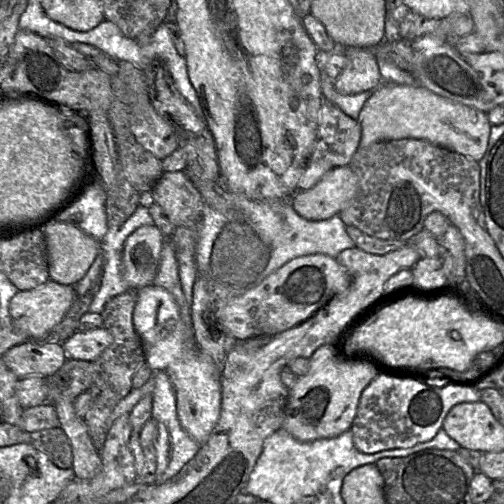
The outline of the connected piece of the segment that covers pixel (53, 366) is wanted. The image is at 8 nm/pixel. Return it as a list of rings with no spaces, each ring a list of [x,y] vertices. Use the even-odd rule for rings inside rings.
[[[28,340],[8,349],[1,357],[17,378],[52,376],[67,359],[63,343],[54,340]]]

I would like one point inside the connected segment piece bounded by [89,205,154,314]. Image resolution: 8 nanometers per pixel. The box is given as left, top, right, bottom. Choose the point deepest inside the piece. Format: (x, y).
(112, 283)

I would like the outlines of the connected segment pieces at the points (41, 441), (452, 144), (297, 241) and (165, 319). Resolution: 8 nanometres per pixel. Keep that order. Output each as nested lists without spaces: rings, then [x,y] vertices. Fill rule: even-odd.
[[[60,427],[32,432],[28,435],[28,443],[45,454],[57,467],[61,469],[72,467],[71,444]]]
[[[381,84],[365,103],[358,121],[362,130],[359,148],[364,148],[380,141],[412,138],[428,141],[467,156],[477,162],[486,152],[492,127],[487,113],[441,97],[419,84],[416,86]]]
[[[232,193],[228,196],[228,209],[218,212],[204,202],[204,213],[200,221],[199,237],[195,249],[197,274],[203,277],[215,304],[215,313],[232,299],[257,286],[269,274],[290,260],[310,254],[324,254],[335,258],[344,250],[355,247],[346,232],[339,215],[327,220],[311,221],[299,216],[291,205],[291,199],[256,201]]]
[[[154,284],[136,291],[132,321],[143,346],[145,361],[153,372],[166,372],[175,394],[181,426],[200,445],[215,428],[221,413],[221,369],[197,344],[192,321],[187,326],[181,319],[174,297]]]

